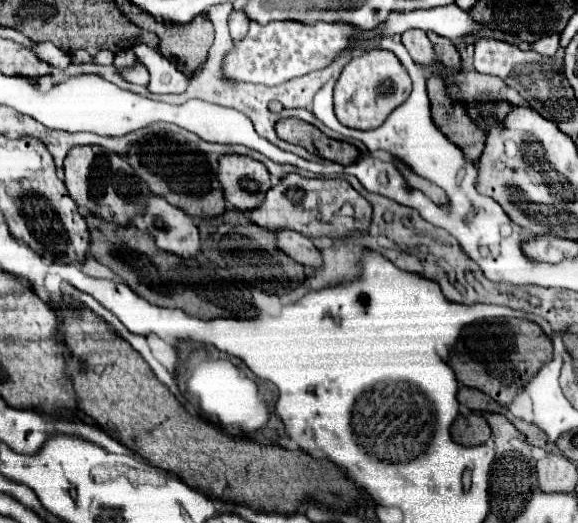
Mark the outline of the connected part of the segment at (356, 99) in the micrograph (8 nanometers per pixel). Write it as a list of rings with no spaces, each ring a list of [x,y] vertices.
[[[369,50],[353,58],[341,72],[335,84],[335,116],[337,120],[355,130],[373,130],[385,122],[385,118],[401,106],[411,92],[411,78],[393,52]]]

